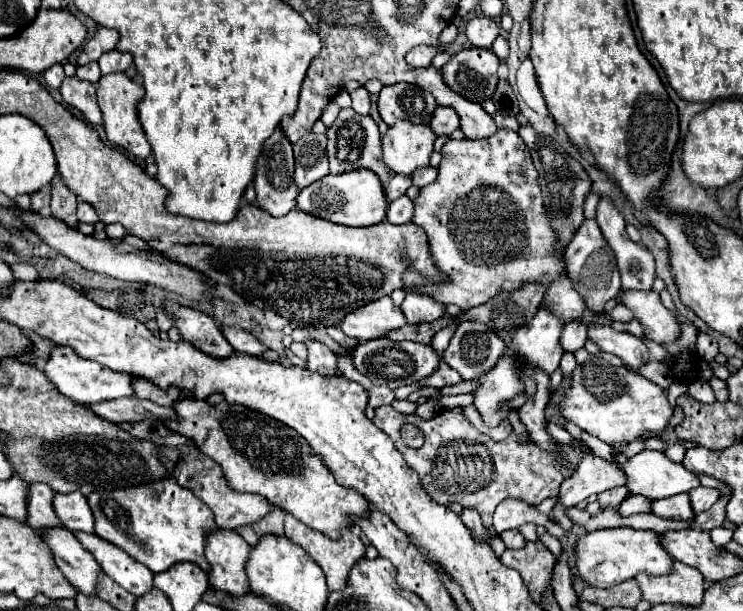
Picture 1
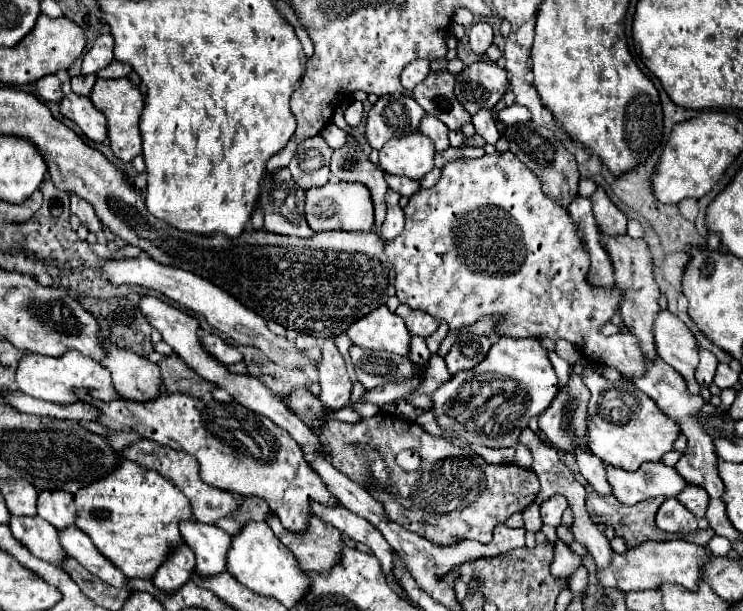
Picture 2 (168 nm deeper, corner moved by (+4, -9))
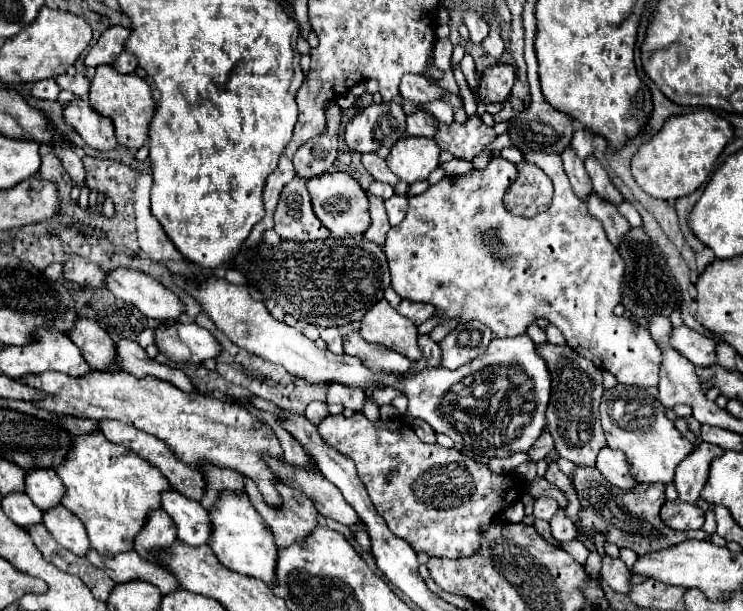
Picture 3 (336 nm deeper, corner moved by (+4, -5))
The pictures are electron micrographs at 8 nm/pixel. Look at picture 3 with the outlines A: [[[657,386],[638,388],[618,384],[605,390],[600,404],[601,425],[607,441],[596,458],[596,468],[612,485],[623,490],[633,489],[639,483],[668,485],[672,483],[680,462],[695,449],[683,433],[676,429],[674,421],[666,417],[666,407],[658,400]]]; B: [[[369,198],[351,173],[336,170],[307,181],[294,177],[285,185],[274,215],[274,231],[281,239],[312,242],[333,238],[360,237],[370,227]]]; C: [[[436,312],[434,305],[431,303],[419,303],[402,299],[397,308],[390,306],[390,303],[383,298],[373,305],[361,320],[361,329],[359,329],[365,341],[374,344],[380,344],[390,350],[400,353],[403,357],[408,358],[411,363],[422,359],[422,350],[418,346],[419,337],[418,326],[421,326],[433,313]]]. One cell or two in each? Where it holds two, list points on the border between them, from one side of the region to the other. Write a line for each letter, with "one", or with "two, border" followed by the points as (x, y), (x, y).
A: two, border (606, 446), (612, 449), (619, 449), (625, 455), (629, 466), (629, 473), (637, 483)
B: two, border (306, 181), (305, 186), (313, 213), (332, 236)
C: two, border (397, 308), (402, 315), (409, 318), (417, 326)

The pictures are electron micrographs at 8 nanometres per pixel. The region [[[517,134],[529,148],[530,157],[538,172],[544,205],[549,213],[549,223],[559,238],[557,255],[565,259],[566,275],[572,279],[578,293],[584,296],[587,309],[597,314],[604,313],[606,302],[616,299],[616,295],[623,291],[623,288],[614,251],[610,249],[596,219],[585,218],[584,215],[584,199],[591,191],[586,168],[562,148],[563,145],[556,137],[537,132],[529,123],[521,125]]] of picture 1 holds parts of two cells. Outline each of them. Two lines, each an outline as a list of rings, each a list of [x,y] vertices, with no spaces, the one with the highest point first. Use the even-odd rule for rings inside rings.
[[[529,123],[521,125],[517,134],[529,148],[530,157],[532,157],[534,167],[538,172],[544,205],[547,213],[549,213],[549,223],[559,238],[557,255],[562,256],[574,237],[575,230],[578,230],[579,225],[585,219],[583,204],[584,199],[591,191],[590,178],[588,178],[585,166],[578,160],[574,160],[562,148],[563,145],[559,143],[556,137],[537,132]]]
[[[585,218],[582,221],[562,257],[565,259],[566,275],[572,279],[578,293],[584,296],[587,309],[597,314],[604,313],[606,302],[616,299],[623,288],[616,256],[600,231],[596,219]]]

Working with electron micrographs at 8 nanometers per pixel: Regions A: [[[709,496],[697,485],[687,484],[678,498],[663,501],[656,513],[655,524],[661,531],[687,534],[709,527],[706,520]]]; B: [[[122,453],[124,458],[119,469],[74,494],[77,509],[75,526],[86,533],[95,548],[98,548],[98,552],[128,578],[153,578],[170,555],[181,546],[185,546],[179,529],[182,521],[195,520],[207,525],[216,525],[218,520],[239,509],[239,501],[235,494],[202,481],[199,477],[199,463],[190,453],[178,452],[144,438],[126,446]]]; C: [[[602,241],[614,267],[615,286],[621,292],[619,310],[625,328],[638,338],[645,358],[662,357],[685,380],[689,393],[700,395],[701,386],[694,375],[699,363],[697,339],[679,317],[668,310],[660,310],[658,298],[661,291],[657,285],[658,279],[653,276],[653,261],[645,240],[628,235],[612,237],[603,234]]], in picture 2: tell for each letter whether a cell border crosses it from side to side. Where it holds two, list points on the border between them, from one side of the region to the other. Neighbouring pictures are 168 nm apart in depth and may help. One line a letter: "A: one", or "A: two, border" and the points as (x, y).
A: two, border (678, 498), (696, 519), (698, 528)
B: two, border (124, 458), (132, 460), (143, 468), (153, 469), (167, 478), (185, 496), (194, 519)
C: two, border (661, 310), (656, 314), (652, 324), (653, 344), (657, 355)

